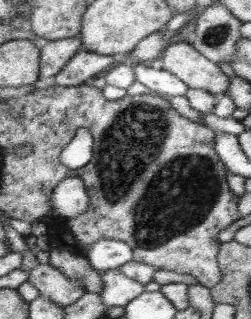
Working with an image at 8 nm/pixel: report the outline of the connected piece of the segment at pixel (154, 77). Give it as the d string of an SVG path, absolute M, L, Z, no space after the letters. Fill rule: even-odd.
M156 64L150 65L150 67L144 67L144 65L136 65L134 67L134 74L136 74L136 80L140 80L147 89L158 95L182 95L184 96L188 92L188 86L180 81L172 73L160 69Z

